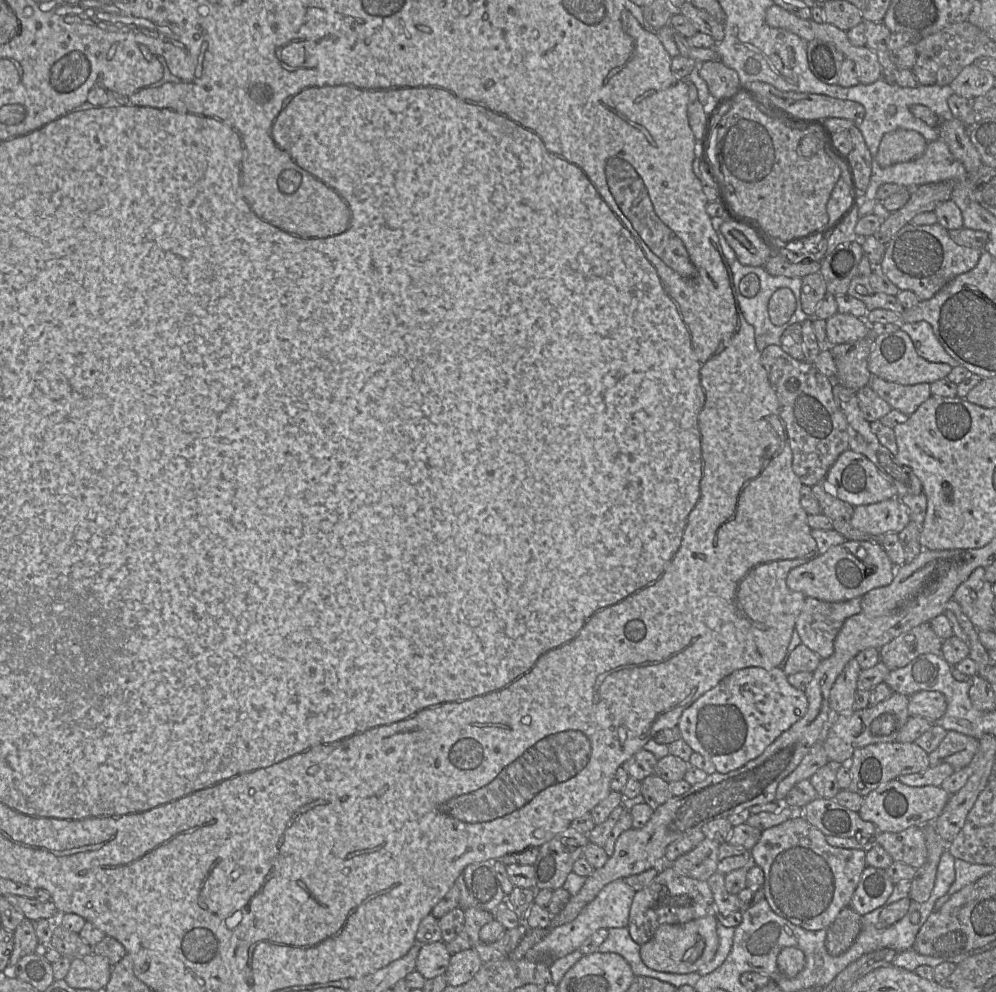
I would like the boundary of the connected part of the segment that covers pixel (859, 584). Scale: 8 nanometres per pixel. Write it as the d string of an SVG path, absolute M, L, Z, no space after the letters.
M845 540L818 554L805 564L793 568L787 575L787 587L805 597L825 602L841 602L862 597L868 591L889 585L895 576L896 566L891 562L880 543L865 540Z

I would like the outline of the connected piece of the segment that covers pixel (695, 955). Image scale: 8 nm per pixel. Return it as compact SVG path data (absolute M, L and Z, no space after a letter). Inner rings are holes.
M707 915L683 924L663 924L657 928L653 937L640 946L643 963L659 972L688 974L698 969L715 955L719 938L717 935L717 918Z

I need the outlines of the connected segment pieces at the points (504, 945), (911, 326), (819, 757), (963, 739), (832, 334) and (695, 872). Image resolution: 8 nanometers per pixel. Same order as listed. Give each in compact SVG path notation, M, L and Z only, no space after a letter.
M525 924L512 929L506 929L502 936L490 943L480 941L474 947L482 962L508 958L525 936L528 927Z
M928 322L901 323L899 327L910 336L920 357L929 362L946 363L952 368L959 366L940 344Z
M817 743L812 746L798 767L779 784L775 794L776 801L784 800L796 783L805 779L810 780L812 775L828 761L824 743Z
M948 731L939 746L928 754L929 764L933 767L948 763L958 770L970 764L978 748L978 739L956 731Z
M836 313L826 320L826 344L856 342L871 333L871 325L851 314Z
M706 837L698 846L680 856L671 865L679 874L707 881L717 871L719 846L719 842Z

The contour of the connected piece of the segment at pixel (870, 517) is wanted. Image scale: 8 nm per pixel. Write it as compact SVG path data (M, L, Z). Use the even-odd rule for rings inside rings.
M898 498L855 506L851 525L872 537L901 532L911 521L907 507Z

